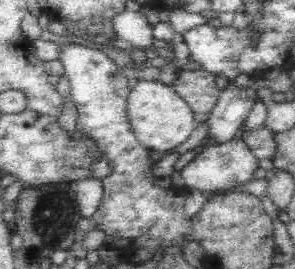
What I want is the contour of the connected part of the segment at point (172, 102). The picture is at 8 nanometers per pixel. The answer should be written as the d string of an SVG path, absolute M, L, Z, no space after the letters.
M141 79L131 82L124 114L137 142L150 151L158 150L162 153L185 142L192 134L197 118L197 114L172 87L160 81Z

